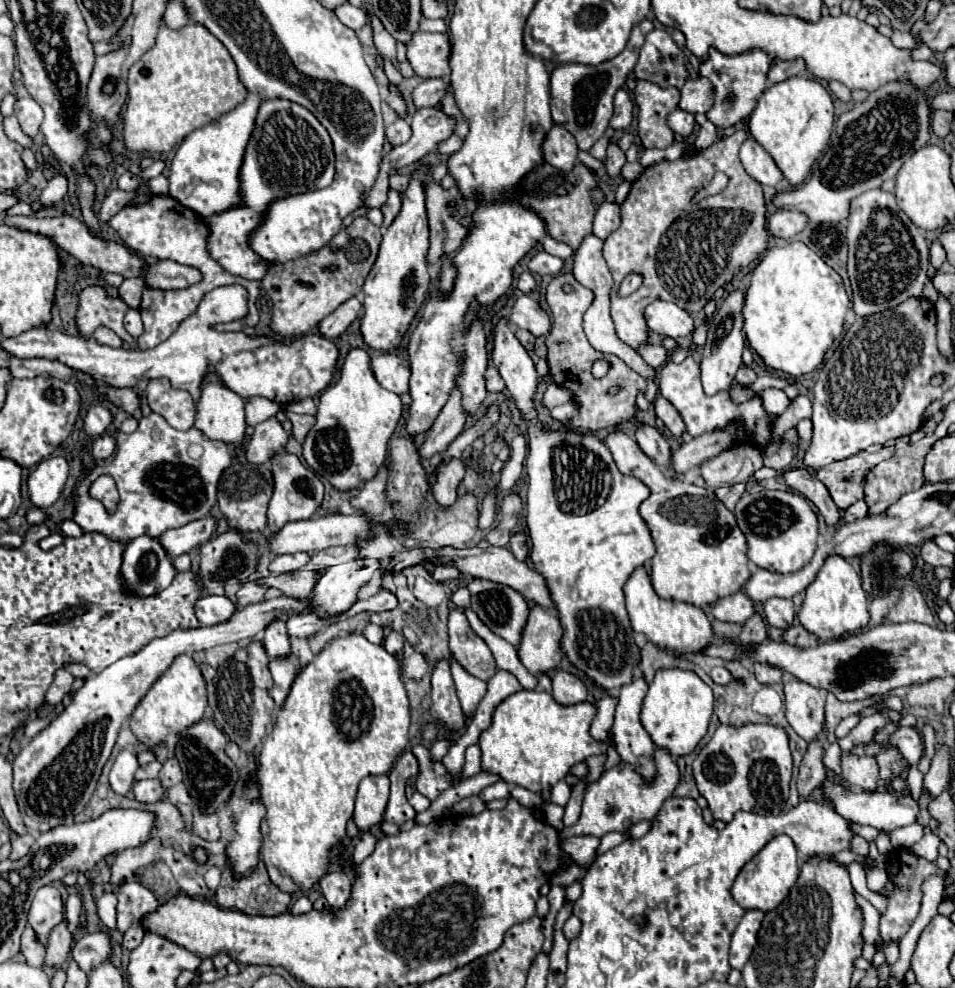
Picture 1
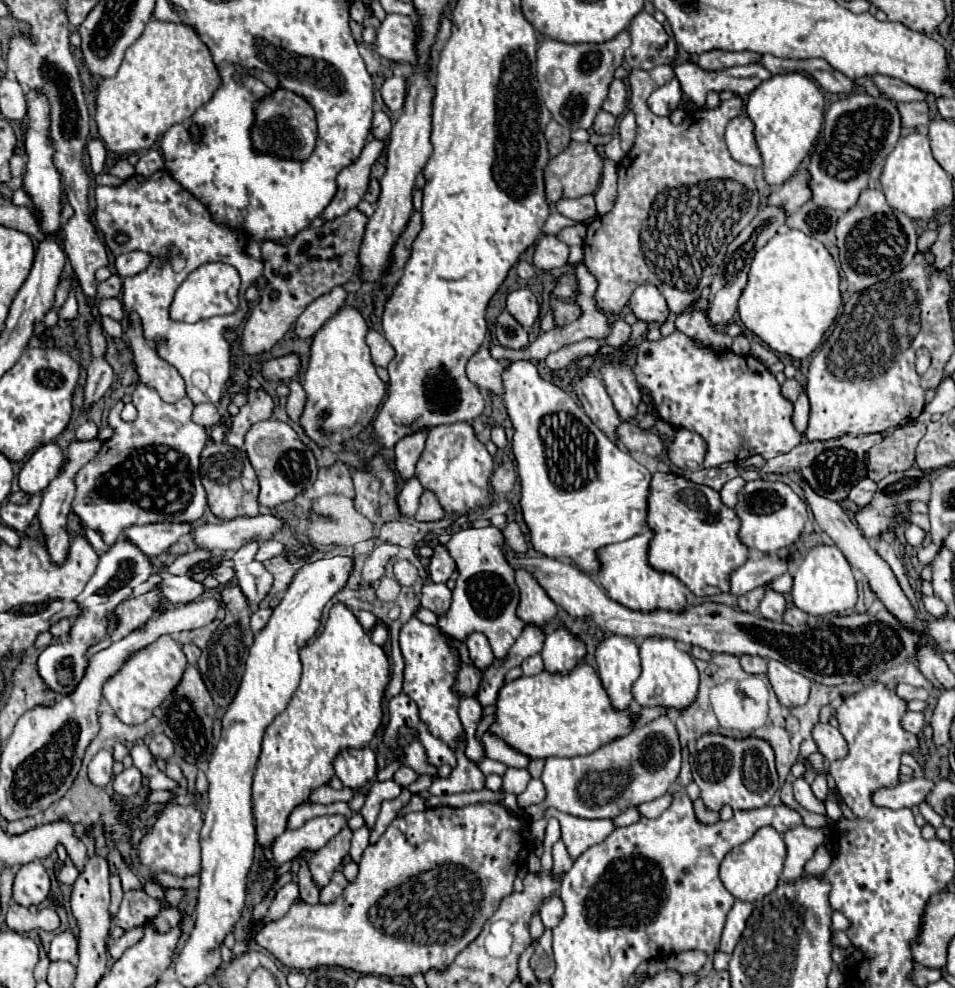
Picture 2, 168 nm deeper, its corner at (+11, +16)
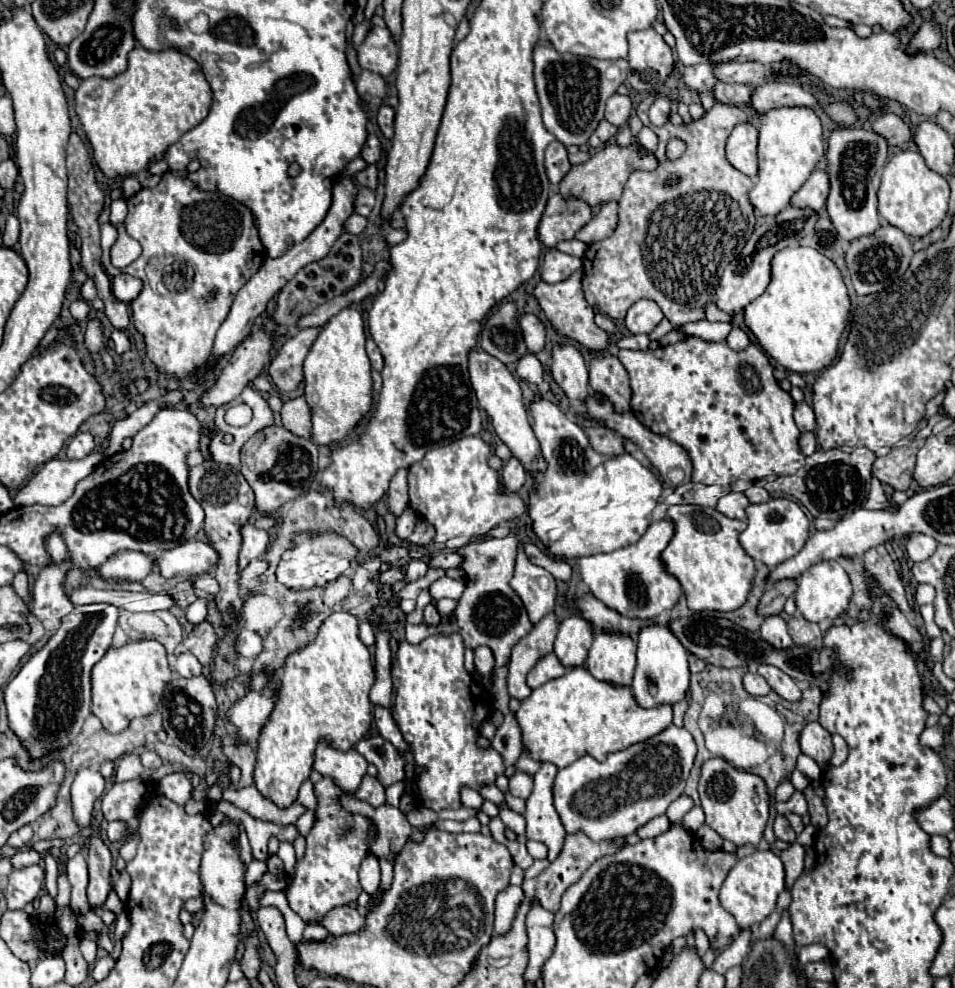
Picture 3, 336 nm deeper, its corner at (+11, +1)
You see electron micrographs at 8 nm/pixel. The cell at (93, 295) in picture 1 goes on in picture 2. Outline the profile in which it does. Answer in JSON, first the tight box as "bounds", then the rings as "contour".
{"bounds":[100,298,124,322],"contour":[[[116,298],[102,300],[102,302],[100,302],[100,314],[102,314],[102,316],[110,316],[110,318],[122,322],[122,320],[124,320],[124,308],[122,308],[122,302],[116,300]]]}

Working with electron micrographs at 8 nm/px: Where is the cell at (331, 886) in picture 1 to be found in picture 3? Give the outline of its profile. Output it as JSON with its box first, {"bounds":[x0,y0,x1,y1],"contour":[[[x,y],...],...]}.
{"bounds":[322,907,364,935],"contour":[[[336,907],[324,919],[322,925],[334,935],[352,935],[364,927],[364,917],[356,911],[356,907]]]}

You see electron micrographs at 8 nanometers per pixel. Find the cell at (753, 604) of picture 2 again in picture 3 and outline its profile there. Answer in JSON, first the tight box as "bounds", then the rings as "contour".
{"bounds":[758,579,796,615],"contour":[[[782,579],[782,583],[774,583],[768,587],[760,599],[758,613],[762,615],[780,615],[784,611],[786,599],[796,591],[796,579]]]}

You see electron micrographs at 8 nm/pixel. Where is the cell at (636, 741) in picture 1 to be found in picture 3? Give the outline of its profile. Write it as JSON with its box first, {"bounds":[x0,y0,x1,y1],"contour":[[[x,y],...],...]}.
{"bounds":[586,631,636,685],"contour":[[[622,631],[596,633],[588,649],[586,667],[600,681],[630,685],[636,667],[636,641]]]}

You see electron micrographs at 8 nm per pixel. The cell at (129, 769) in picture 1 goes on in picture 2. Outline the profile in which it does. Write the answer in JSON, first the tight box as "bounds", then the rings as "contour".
{"bounds":[88,750,114,786],"contour":[[[100,750],[92,762],[88,764],[88,778],[96,786],[108,786],[112,780],[112,766],[114,766],[114,756],[112,750]]]}

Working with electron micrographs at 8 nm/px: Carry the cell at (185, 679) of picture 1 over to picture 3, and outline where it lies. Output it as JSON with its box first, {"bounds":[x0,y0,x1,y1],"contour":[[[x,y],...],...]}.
{"bounds":[90,639,172,733],"contour":[[[138,639],[122,647],[110,647],[90,673],[92,713],[102,721],[108,733],[120,733],[134,717],[146,717],[156,711],[170,677],[172,671],[166,661],[166,651],[158,641]]]}

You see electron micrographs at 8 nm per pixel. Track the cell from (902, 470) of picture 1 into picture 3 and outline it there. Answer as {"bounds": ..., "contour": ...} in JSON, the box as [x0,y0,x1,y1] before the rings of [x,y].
{"bounds":[872,441,920,491],"contour":[[[912,441],[904,447],[894,447],[886,457],[880,457],[874,461],[872,473],[886,485],[892,485],[894,489],[906,491],[912,483],[916,453],[920,449],[918,441]]]}

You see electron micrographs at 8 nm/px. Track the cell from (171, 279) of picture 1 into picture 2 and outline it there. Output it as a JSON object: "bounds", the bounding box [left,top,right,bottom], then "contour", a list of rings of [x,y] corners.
{"bounds":[116,252,150,278],"contour":[[[124,252],[116,258],[116,272],[122,278],[134,276],[150,266],[150,254],[148,252]]]}

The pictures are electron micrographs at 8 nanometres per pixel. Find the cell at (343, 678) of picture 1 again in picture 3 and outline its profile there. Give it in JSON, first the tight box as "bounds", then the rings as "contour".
{"bounds":[254,611,374,807],"contour":[[[338,611],[328,615],[320,625],[316,639],[304,649],[290,653],[284,661],[280,687],[278,687],[280,697],[274,703],[270,719],[266,721],[266,725],[258,735],[256,769],[254,769],[254,783],[258,791],[268,799],[272,799],[278,807],[292,805],[298,797],[300,785],[310,777],[318,739],[326,739],[332,747],[348,751],[370,731],[374,717],[372,717],[372,703],[368,699],[368,691],[372,685],[374,685],[374,665],[368,647],[358,637],[358,619],[348,611]]]}

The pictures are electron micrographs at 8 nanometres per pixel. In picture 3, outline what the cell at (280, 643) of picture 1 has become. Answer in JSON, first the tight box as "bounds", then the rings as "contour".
{"bounds":[238,523,270,569],"contour":[[[246,523],[246,525],[242,527],[242,549],[240,549],[240,561],[238,561],[238,567],[244,569],[250,561],[258,559],[258,557],[266,551],[268,541],[270,541],[268,531],[258,529],[256,525]]]}

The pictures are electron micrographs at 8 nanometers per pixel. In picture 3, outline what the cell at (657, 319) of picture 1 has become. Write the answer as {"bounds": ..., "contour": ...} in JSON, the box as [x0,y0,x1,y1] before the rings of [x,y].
{"bounds":[626,299,662,335],"contour":[[[640,299],[636,301],[628,313],[626,313],[626,329],[632,333],[632,335],[638,335],[638,333],[650,333],[660,321],[662,321],[662,311],[660,307],[650,301],[650,299]]]}

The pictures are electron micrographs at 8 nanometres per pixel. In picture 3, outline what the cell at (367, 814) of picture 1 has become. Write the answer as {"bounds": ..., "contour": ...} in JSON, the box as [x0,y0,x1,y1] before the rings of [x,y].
{"bounds":[314,741,368,793],"contour":[[[318,741],[314,755],[314,769],[320,775],[332,777],[344,791],[352,793],[358,789],[362,777],[366,775],[368,761],[356,751],[338,751],[326,741]]]}

